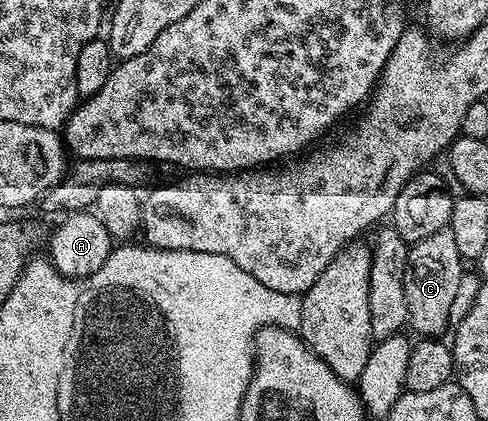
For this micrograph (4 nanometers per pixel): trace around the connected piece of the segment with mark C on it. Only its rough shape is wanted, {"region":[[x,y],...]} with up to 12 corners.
{"region":[[448,227],[409,246],[408,325],[451,328],[464,262]]}

